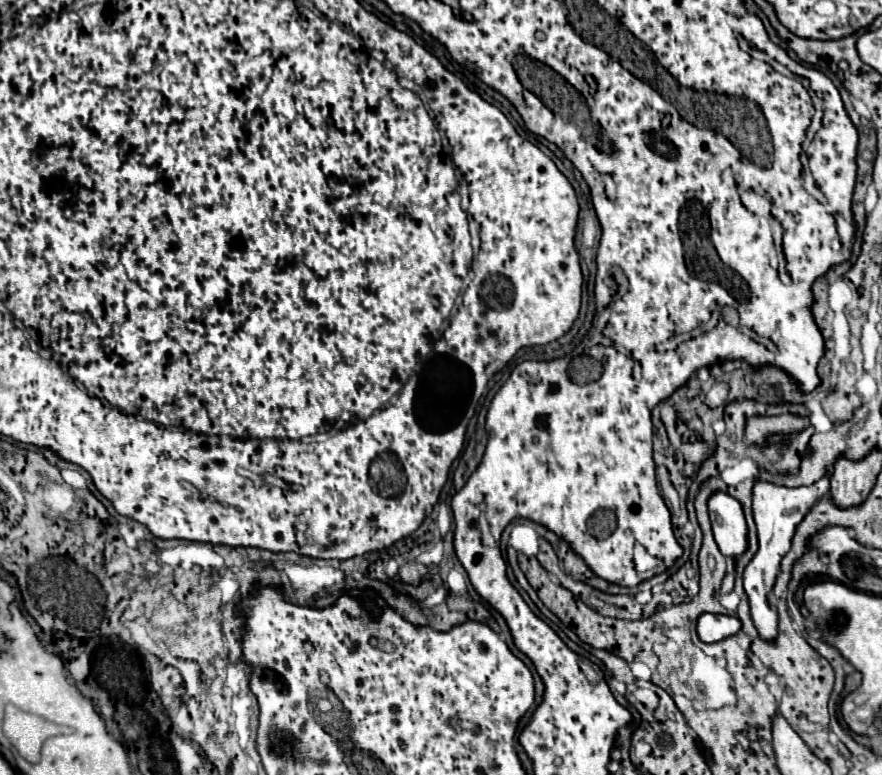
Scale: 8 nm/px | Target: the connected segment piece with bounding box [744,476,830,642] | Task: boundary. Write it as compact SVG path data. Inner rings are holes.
M830 476L818 480L814 486L804 486L804 488L782 488L782 486L770 484L770 482L762 482L762 480L756 482L756 486L754 486L752 508L754 508L754 520L758 526L760 548L744 570L744 590L750 598L750 612L752 612L754 626L758 630L758 634L762 636L762 640L766 640L766 642L774 642L778 636L778 614L768 604L768 592L774 588L776 576L780 572L780 560L790 550L798 524L806 518L810 508L818 500L824 498L828 488L830 488Z

